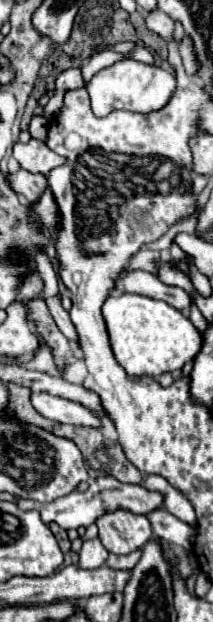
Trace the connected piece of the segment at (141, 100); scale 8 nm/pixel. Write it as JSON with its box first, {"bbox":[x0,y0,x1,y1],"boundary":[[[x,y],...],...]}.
{"bbox":[86,61,176,117],"boundary":[[[120,61],[110,65],[108,69],[98,71],[90,83],[86,85],[90,99],[92,99],[92,111],[96,117],[106,117],[108,113],[116,109],[126,109],[134,113],[154,113],[160,111],[172,97],[176,89],[176,79],[172,73],[154,67],[154,65],[144,65],[138,61]]]}

